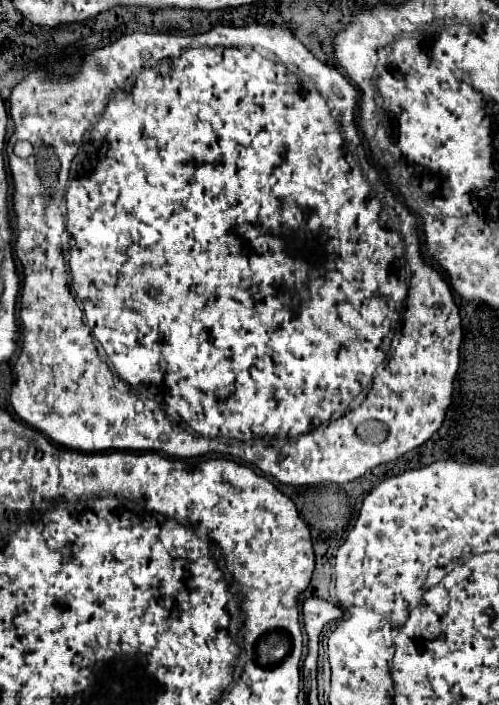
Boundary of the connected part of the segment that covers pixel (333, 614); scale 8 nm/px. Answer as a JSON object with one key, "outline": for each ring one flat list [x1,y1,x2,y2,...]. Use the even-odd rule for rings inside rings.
{"outline":[[308,593,304,599,304,629,308,633,308,655,304,661,304,675,314,675,316,671,316,657,318,657,319,637,326,623,336,621,342,617,342,611,338,605,332,605,330,601]]}

